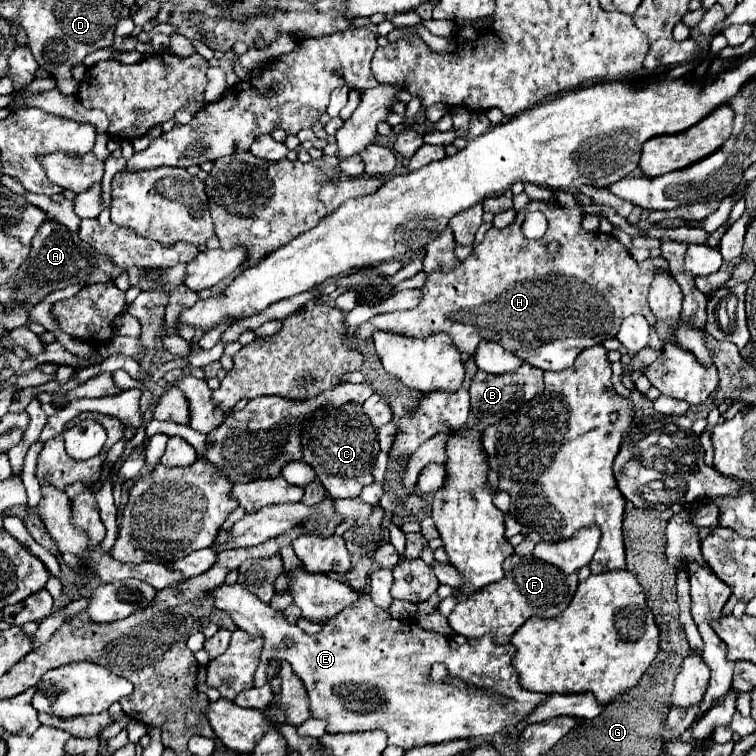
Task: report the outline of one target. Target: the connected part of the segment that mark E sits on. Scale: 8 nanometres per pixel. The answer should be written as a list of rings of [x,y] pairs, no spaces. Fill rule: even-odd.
[[[238,583],[234,587],[220,585],[214,591],[214,599],[218,609],[228,611],[232,615],[238,629],[244,629],[246,633],[252,635],[260,635],[264,639],[264,651],[261,653],[260,663],[254,674],[253,687],[262,687],[266,683],[265,666],[270,659],[278,659],[278,661],[286,659],[308,691],[310,715],[328,721],[326,733],[382,729],[388,733],[388,745],[398,745],[408,751],[418,745],[438,745],[454,739],[490,737],[526,719],[528,713],[546,699],[544,693],[532,693],[520,687],[518,675],[512,667],[512,657],[514,657],[512,645],[494,645],[490,635],[484,635],[480,639],[468,639],[468,643],[458,645],[456,641],[444,635],[422,631],[412,619],[388,619],[388,613],[376,607],[368,593],[362,593],[356,605],[344,609],[340,617],[328,621],[328,625],[324,625],[324,629],[316,635],[308,635],[300,627],[290,625],[280,611],[274,611],[268,603],[262,603]],[[286,639],[292,639],[292,645],[288,645]],[[434,663],[444,663],[448,675],[452,679],[454,677],[464,679],[468,683],[468,689],[458,689],[448,683],[432,683],[428,679],[428,671],[430,665]],[[492,693],[506,695],[510,701],[506,705],[500,705],[496,701],[496,695]]]

